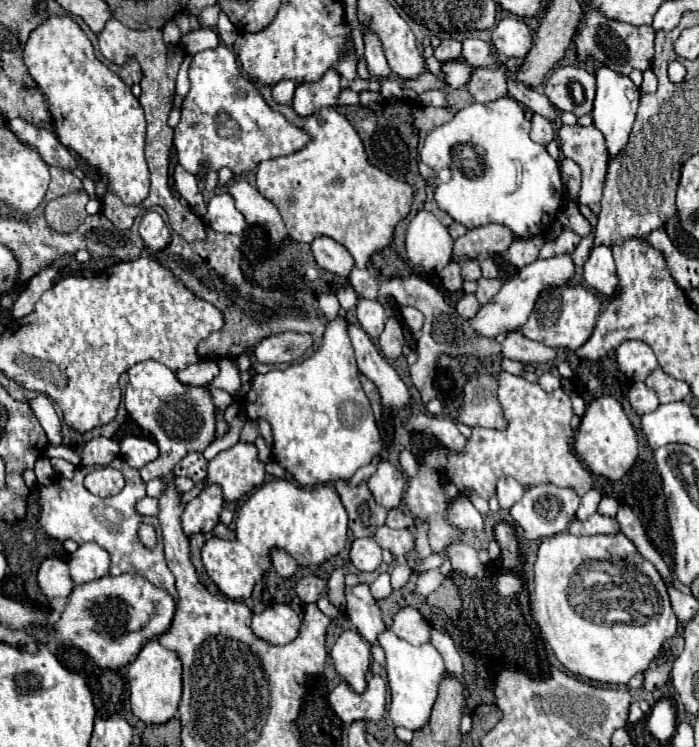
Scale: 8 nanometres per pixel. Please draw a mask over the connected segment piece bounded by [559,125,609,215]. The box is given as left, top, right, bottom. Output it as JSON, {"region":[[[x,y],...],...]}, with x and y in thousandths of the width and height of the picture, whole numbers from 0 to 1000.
{"region":[[[805,167],[800,173],[800,186],[805,207],[831,224],[834,242],[825,261],[825,274],[840,274],[854,288],[860,282],[863,242],[871,221],[866,213],[866,186],[860,186],[860,175],[854,175],[848,167]]]}

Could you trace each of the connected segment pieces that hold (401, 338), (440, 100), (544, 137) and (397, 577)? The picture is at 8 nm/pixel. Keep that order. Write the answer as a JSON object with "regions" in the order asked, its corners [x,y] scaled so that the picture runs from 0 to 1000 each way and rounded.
{"regions":[[[[561,423],[551,432],[551,440],[542,451],[542,465],[545,473],[554,481],[568,481],[574,475],[574,467],[579,462],[579,448],[577,448],[577,438],[568,424]]],[[[611,122],[599,127],[602,141],[619,141],[619,143],[634,143],[637,141],[637,122]]],[[[763,154],[760,159],[760,186],[765,191],[774,191],[774,194],[783,194],[785,189],[791,189],[794,178],[791,178],[791,167],[774,157],[774,154]]],[[[571,754],[571,756],[565,756],[562,762],[559,762],[559,783],[562,783],[562,788],[574,788],[582,778],[585,778],[585,772],[588,772],[588,759],[582,756],[582,754]]]]}

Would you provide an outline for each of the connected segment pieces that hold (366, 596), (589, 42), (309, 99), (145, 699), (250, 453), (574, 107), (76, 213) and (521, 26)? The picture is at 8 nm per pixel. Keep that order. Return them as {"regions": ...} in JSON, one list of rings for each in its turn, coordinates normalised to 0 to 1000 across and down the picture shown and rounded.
{"regions":[[[[519,780],[511,786],[494,786],[494,799],[496,799],[496,826],[525,861],[539,863],[542,861],[539,853],[551,845],[551,834],[528,791],[528,783]]],[[[843,4],[843,12],[837,15],[837,23],[834,23],[834,33],[823,50],[823,71],[825,71],[825,82],[831,84],[851,82],[857,87],[866,87],[883,95],[886,100],[900,100],[906,92],[923,98],[934,87],[934,74],[937,74],[934,55],[937,55],[934,36],[928,33],[906,36],[900,31],[868,25],[857,12],[851,12]]],[[[468,95],[454,111],[436,111],[436,116],[425,116],[419,146],[428,157],[451,154],[462,143],[479,143],[485,122],[488,116],[482,95]]],[[[225,855],[213,858],[182,893],[182,912],[187,925],[187,954],[207,971],[233,971],[253,957],[259,936],[259,882],[250,871],[236,869]]],[[[339,593],[316,604],[296,628],[299,647],[316,647],[322,671],[339,671],[379,644],[379,620],[368,612],[365,593]]],[[[797,90],[780,108],[777,124],[800,149],[817,149],[834,157],[848,146],[851,103],[831,90]]],[[[122,256],[99,258],[93,264],[84,264],[64,277],[64,293],[70,304],[82,312],[104,312],[124,290],[122,274],[127,264]]],[[[722,23],[717,25],[702,50],[702,60],[711,74],[711,84],[720,87],[728,76],[751,76],[763,60],[763,41],[748,25]]]]}

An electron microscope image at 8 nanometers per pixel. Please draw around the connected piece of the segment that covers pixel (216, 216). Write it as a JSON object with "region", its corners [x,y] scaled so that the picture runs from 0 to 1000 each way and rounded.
{"region":[[[313,258],[299,269],[293,293],[296,293],[296,301],[313,312],[348,315],[351,290],[345,288],[345,282],[339,282],[336,269],[328,258]]]}

